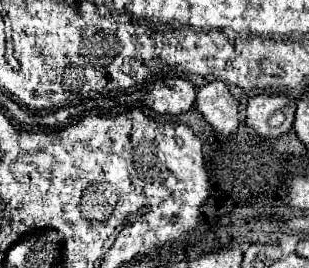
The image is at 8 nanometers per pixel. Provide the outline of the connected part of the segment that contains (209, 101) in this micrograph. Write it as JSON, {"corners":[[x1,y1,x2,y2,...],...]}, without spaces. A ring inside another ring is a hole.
{"corners":[[219,80,199,90,197,110,219,134,231,134,239,126,239,100]]}

